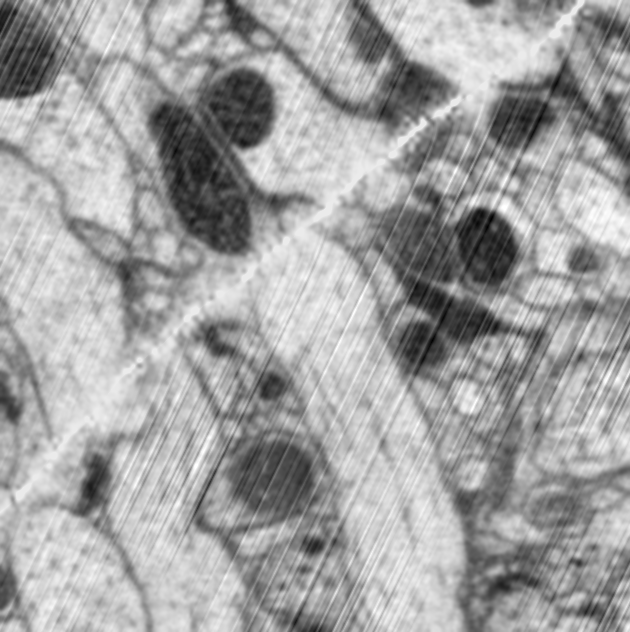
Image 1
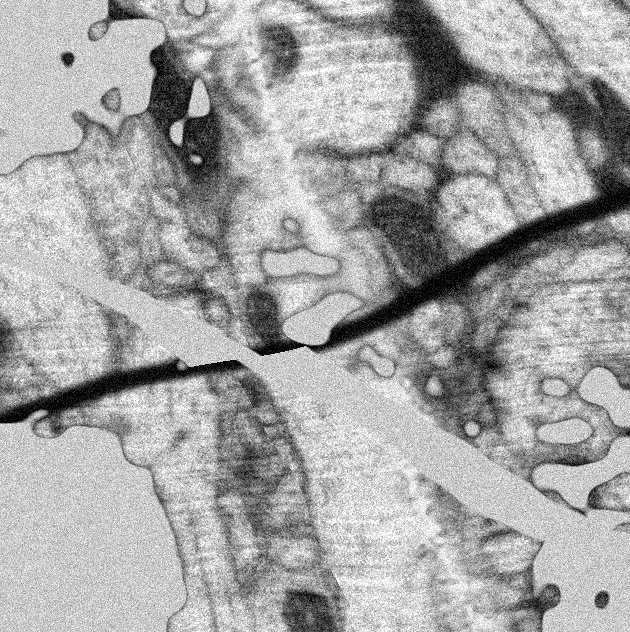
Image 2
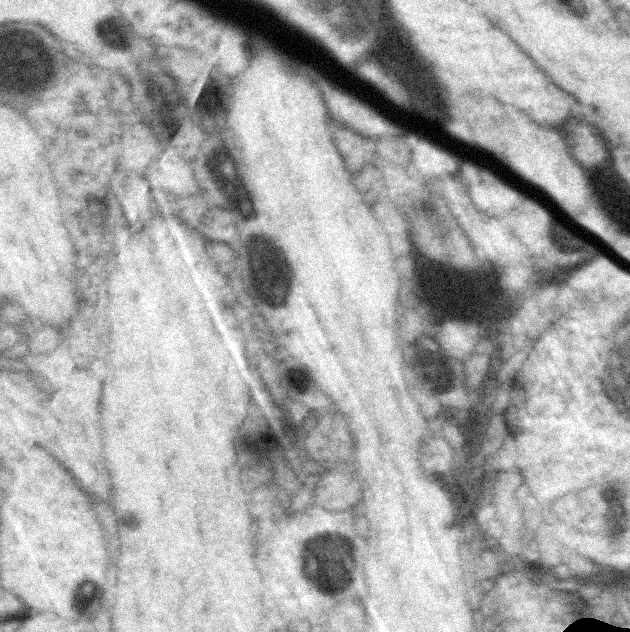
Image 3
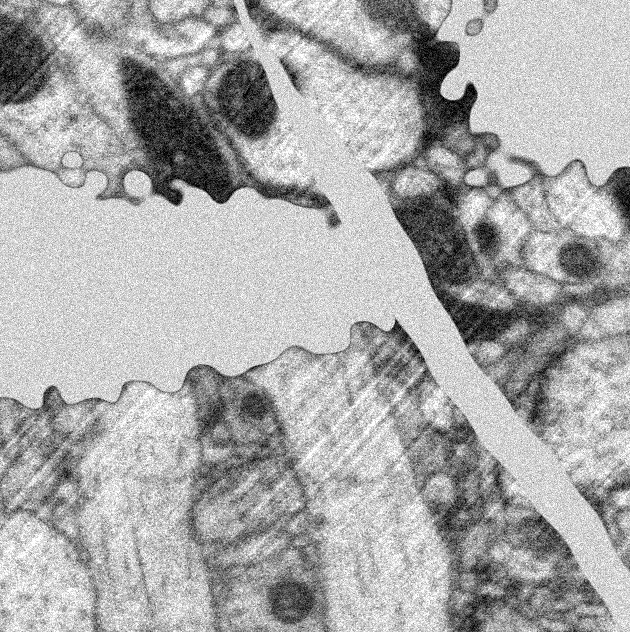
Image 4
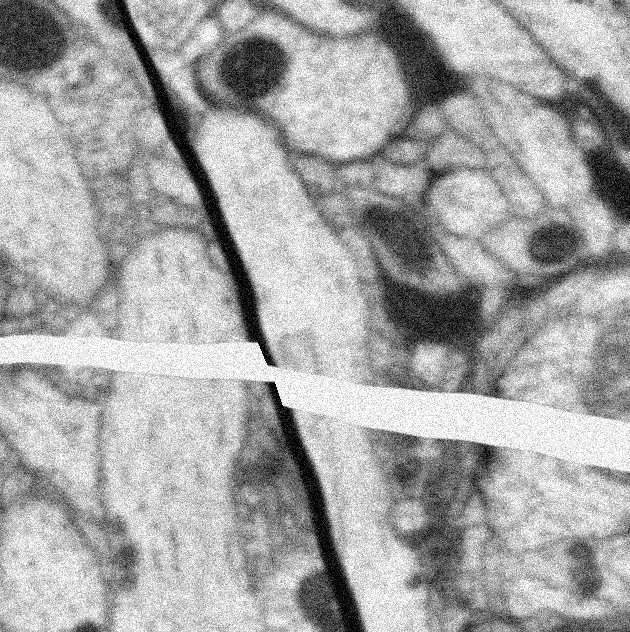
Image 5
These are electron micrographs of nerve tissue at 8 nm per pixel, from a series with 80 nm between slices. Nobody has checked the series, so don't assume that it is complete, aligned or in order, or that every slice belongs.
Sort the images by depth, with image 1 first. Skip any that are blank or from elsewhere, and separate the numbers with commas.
1, 4, 2, 5, 3

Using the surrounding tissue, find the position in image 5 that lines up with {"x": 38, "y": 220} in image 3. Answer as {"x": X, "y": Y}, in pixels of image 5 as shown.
{"x": 54, "y": 189}

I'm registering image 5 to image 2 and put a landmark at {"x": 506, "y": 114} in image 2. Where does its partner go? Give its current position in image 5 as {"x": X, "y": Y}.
{"x": 496, "y": 114}

